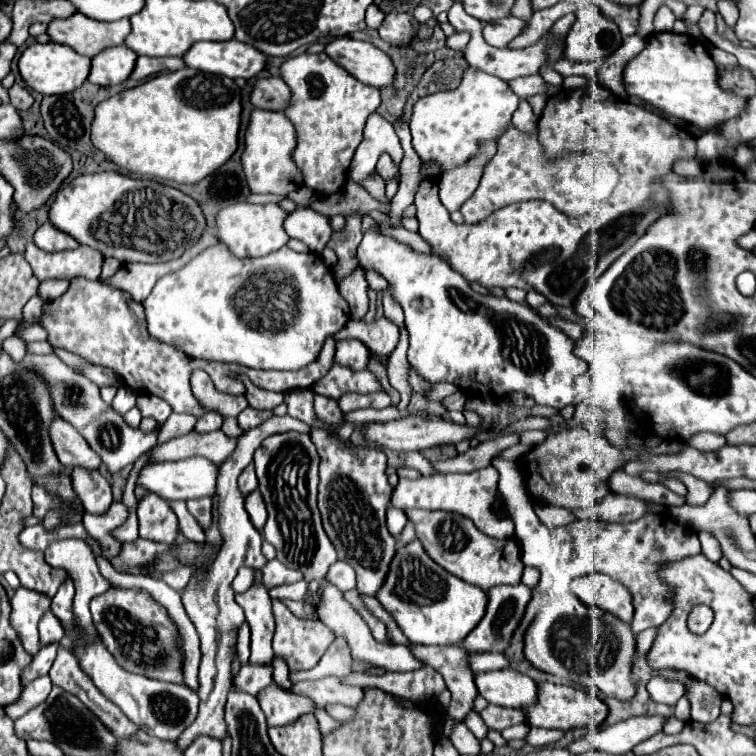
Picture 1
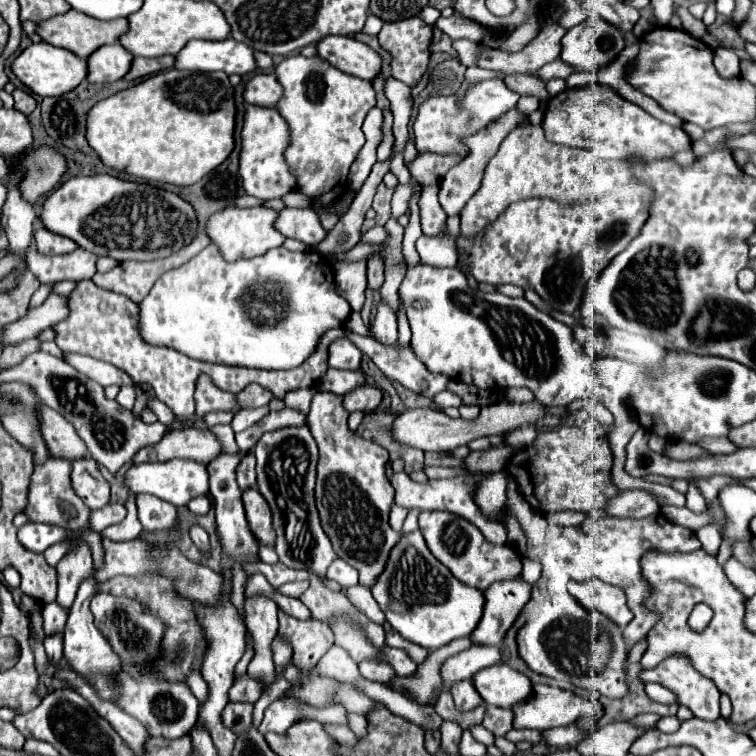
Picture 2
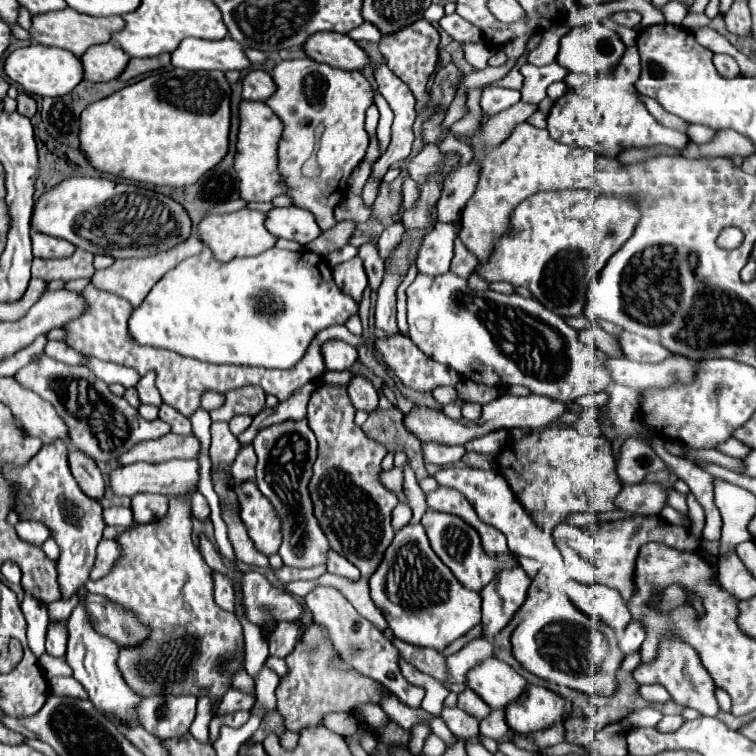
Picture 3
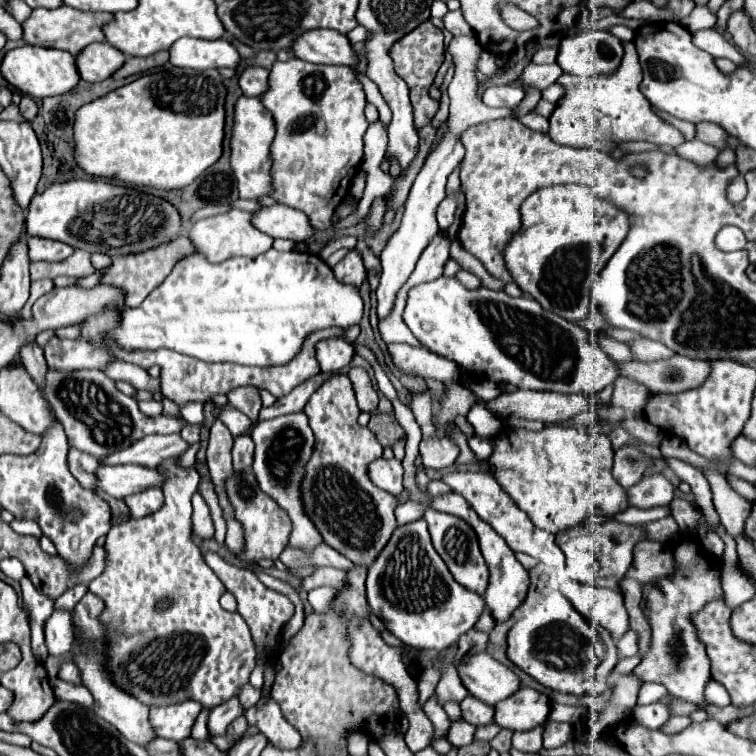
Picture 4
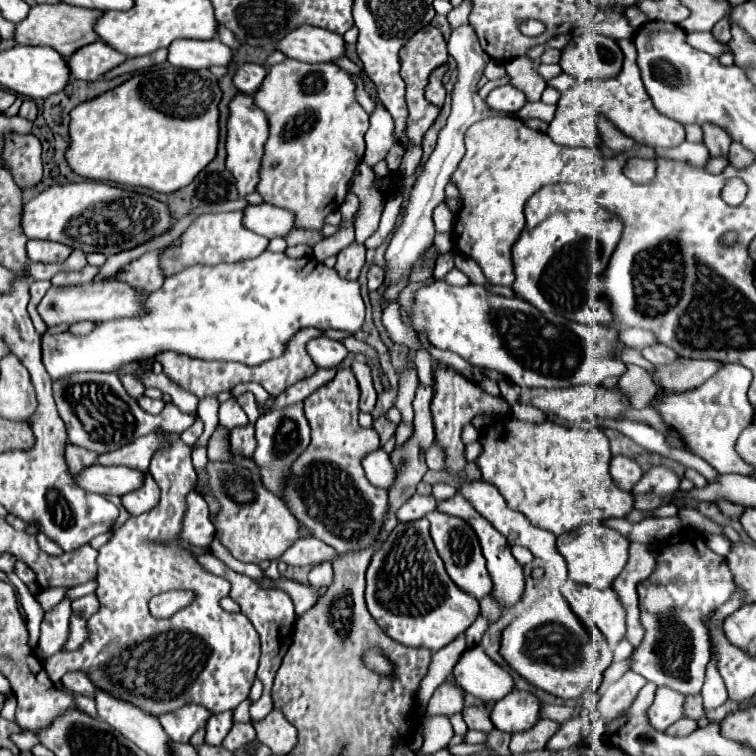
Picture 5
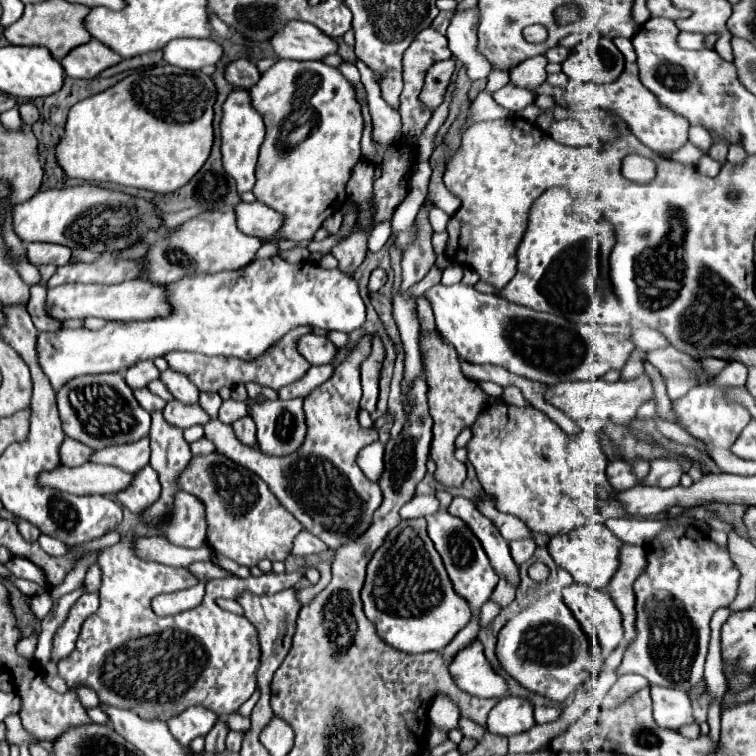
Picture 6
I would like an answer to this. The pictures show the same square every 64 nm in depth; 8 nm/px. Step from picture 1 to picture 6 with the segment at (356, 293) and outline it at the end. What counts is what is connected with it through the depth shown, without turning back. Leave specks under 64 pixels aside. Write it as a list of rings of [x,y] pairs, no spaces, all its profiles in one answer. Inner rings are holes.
[[[354,226],[354,234],[350,238],[346,238],[344,242],[340,242],[332,254],[334,258],[338,260],[338,270],[344,272],[346,276],[352,276],[356,272],[356,268],[364,262],[364,256],[366,256],[366,240],[368,240],[368,234],[360,232],[356,226]]]

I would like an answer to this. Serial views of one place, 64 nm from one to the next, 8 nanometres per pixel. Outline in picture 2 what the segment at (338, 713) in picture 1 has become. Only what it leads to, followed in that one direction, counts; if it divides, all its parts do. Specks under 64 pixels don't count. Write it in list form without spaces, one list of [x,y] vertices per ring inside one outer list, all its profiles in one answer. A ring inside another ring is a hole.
[[[348,712],[348,724],[350,724],[350,728],[352,728],[352,732],[356,736],[362,738],[366,734],[366,718],[364,716],[354,714],[354,712]]]

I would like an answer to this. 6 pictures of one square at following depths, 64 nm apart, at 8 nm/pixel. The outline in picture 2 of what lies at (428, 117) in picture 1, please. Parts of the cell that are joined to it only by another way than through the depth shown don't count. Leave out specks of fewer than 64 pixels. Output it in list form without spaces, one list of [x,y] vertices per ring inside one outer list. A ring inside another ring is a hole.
[[[490,78],[472,84],[464,96],[452,94],[452,96],[430,96],[426,98],[420,108],[418,116],[412,126],[414,146],[418,152],[434,152],[434,154],[458,154],[460,158],[468,156],[470,150],[462,140],[466,136],[472,136],[492,122],[496,122],[502,114],[516,108],[518,94],[512,92],[502,78]]]

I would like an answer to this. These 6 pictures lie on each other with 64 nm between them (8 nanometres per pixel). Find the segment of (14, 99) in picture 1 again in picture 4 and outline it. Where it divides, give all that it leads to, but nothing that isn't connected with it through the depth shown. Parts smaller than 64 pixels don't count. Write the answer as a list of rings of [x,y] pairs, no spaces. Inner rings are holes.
[[[22,96],[22,102],[20,102],[20,112],[26,120],[34,120],[36,112],[38,112],[38,106],[36,102],[30,98],[30,96]]]

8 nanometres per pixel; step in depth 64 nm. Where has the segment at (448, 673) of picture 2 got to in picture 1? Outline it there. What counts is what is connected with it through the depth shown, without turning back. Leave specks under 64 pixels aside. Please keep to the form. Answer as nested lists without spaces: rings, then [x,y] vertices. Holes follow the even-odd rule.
[[[492,652],[470,654],[470,656],[468,656],[468,664],[470,664],[472,670],[476,670],[474,674],[488,672],[488,670],[502,670],[502,668],[508,668],[506,656],[504,656],[504,654],[492,654]]]

